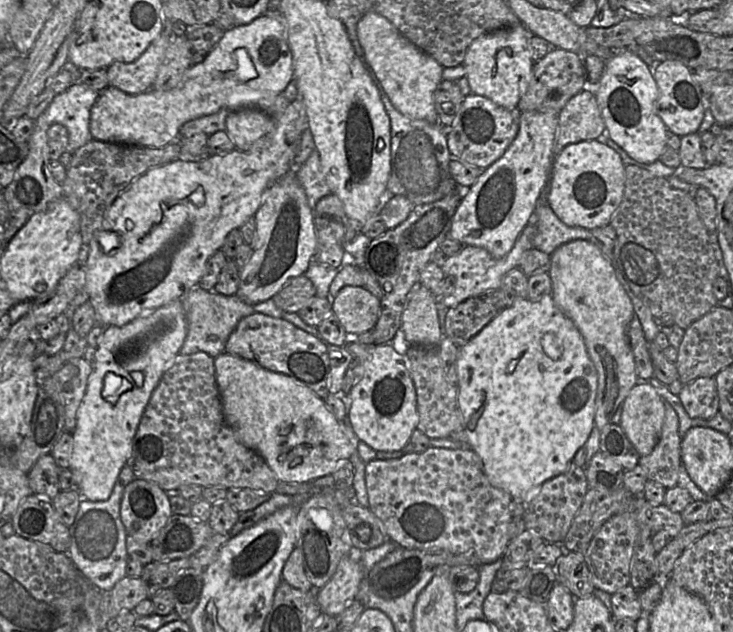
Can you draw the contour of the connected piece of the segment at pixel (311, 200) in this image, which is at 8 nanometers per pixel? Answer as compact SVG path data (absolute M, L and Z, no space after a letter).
M314 150L303 165L297 168L296 175L305 191L308 204L314 212L315 218L318 201L332 194L323 174L318 151Z

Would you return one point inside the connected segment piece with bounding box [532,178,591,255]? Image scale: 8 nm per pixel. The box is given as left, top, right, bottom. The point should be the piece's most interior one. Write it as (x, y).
(550, 232)

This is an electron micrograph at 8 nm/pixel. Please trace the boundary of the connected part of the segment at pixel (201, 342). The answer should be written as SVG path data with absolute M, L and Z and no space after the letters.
M198 287L188 291L179 300L182 303L187 322L187 335L179 352L181 355L204 352L212 358L216 358L225 351L226 342L238 322L242 318L256 313L257 311L263 311L261 309L256 309L256 306L260 308L262 302L251 305L244 302L236 295L220 295Z

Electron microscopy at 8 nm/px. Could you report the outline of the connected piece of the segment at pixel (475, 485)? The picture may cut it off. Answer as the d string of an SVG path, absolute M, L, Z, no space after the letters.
M429 447L420 453L407 453L400 458L388 460L372 460L365 465L365 484L369 500L369 509L380 520L390 541L407 549L444 549L453 554L472 553L480 564L487 564L501 559L509 542L509 524L512 520L510 503L513 496L506 490L494 486L486 474L484 464L479 455L472 449L446 449Z

